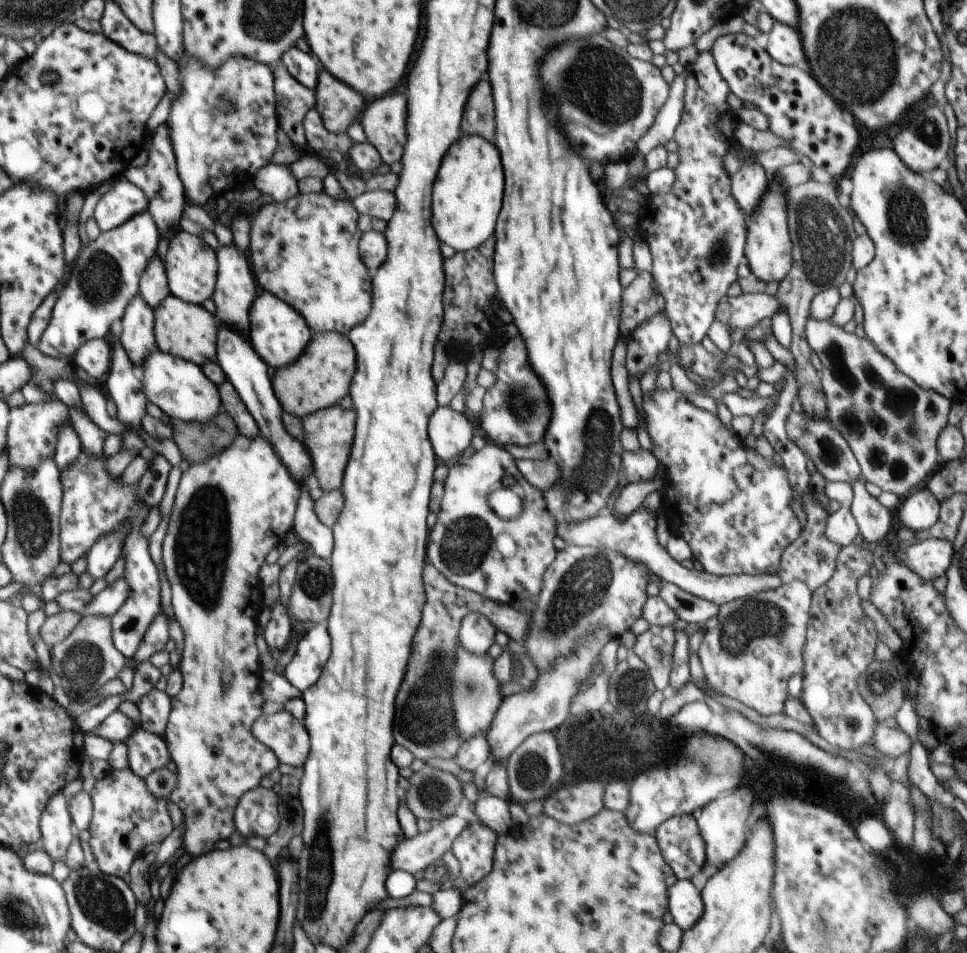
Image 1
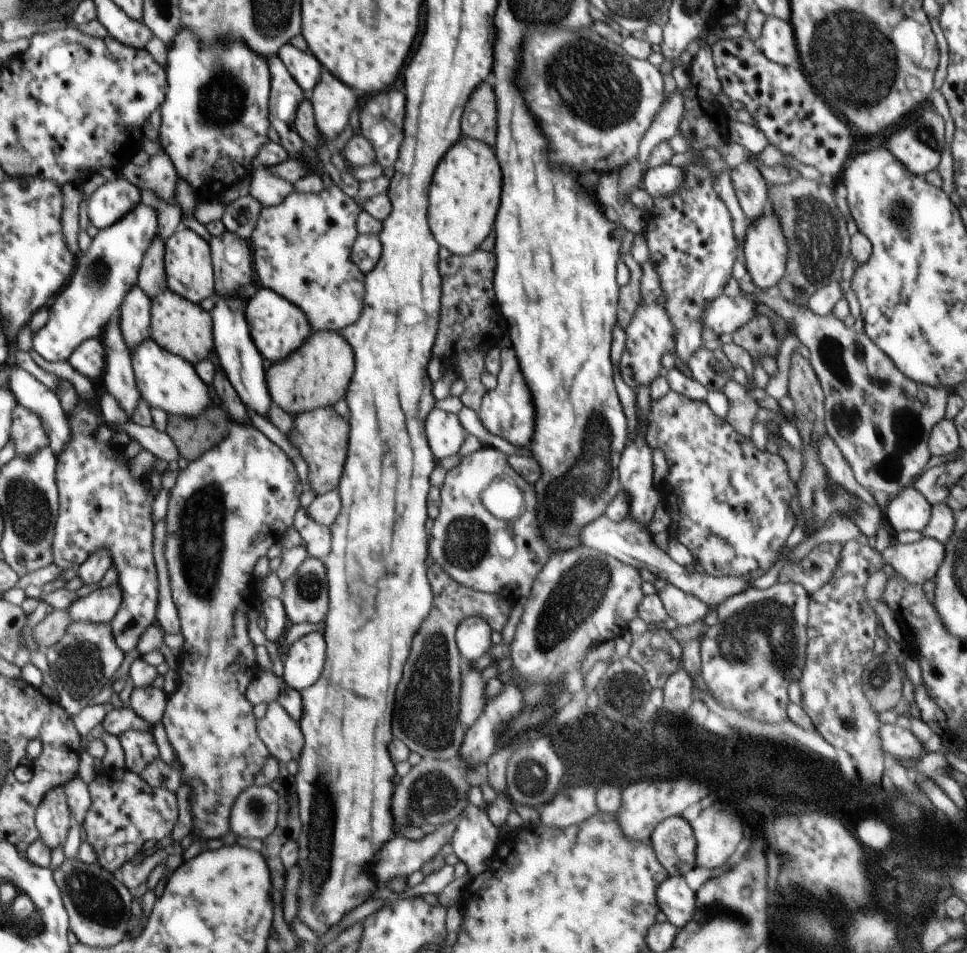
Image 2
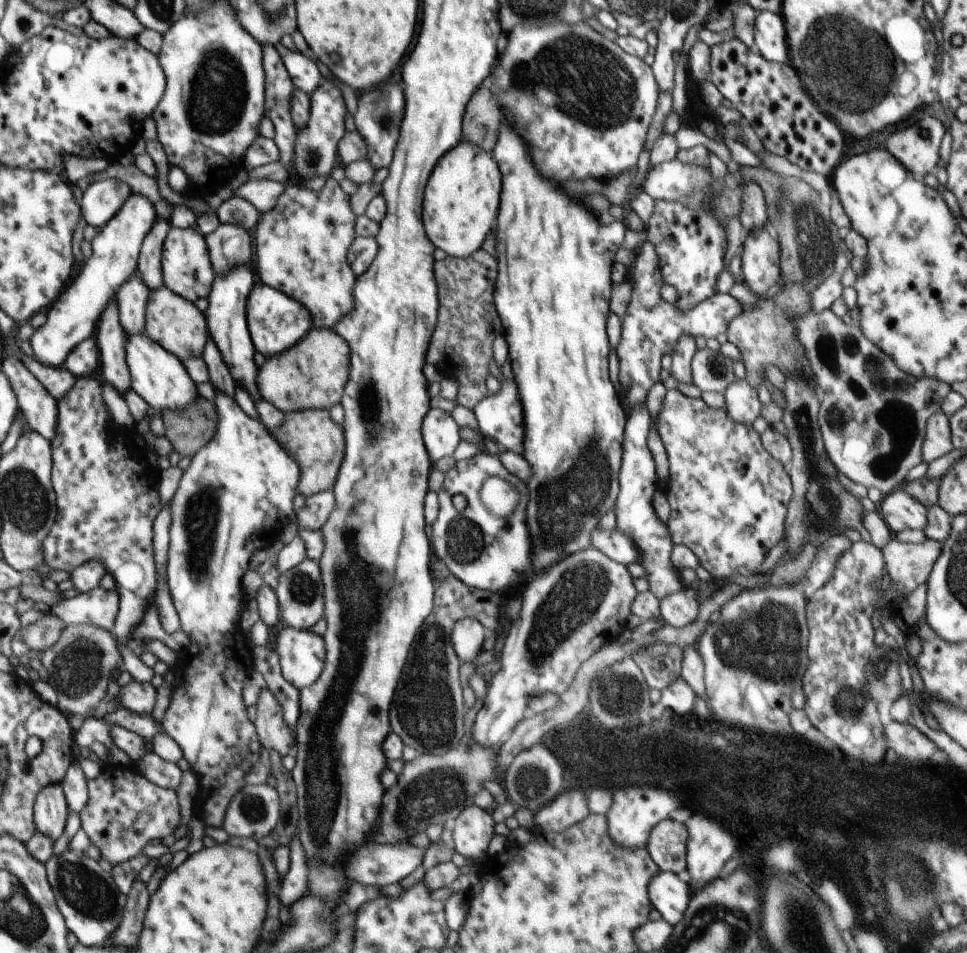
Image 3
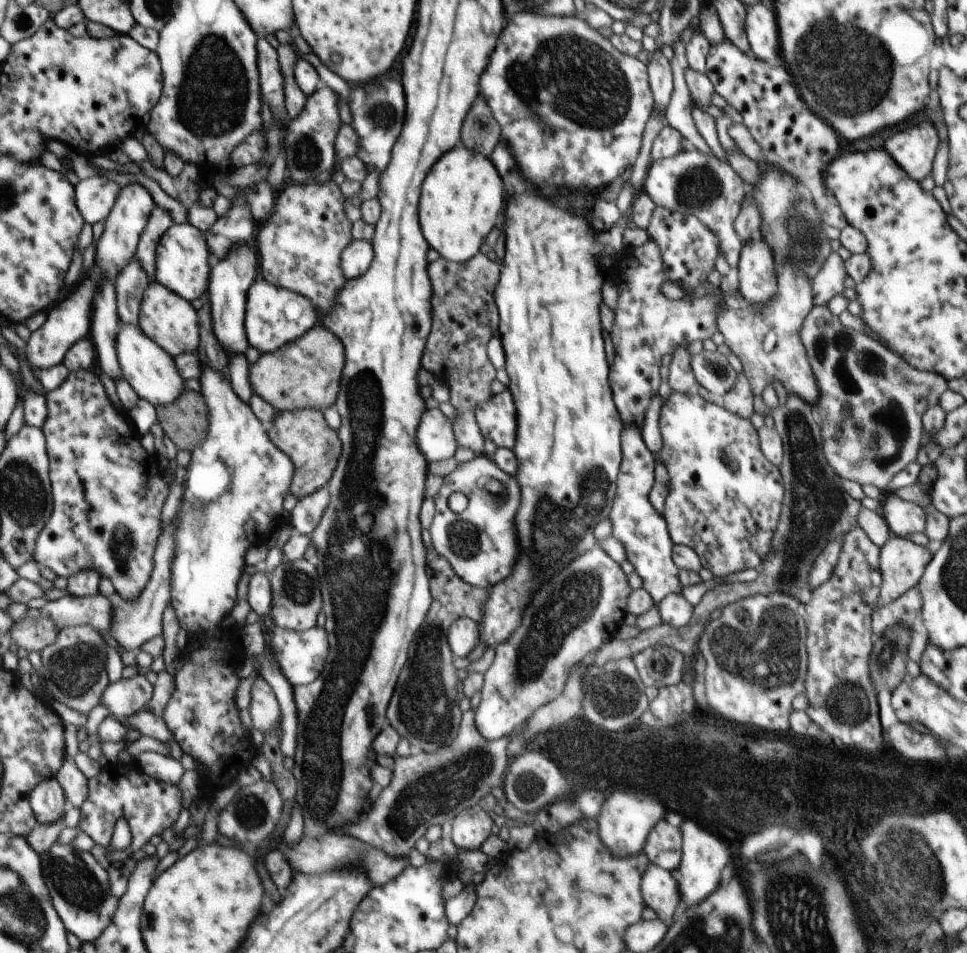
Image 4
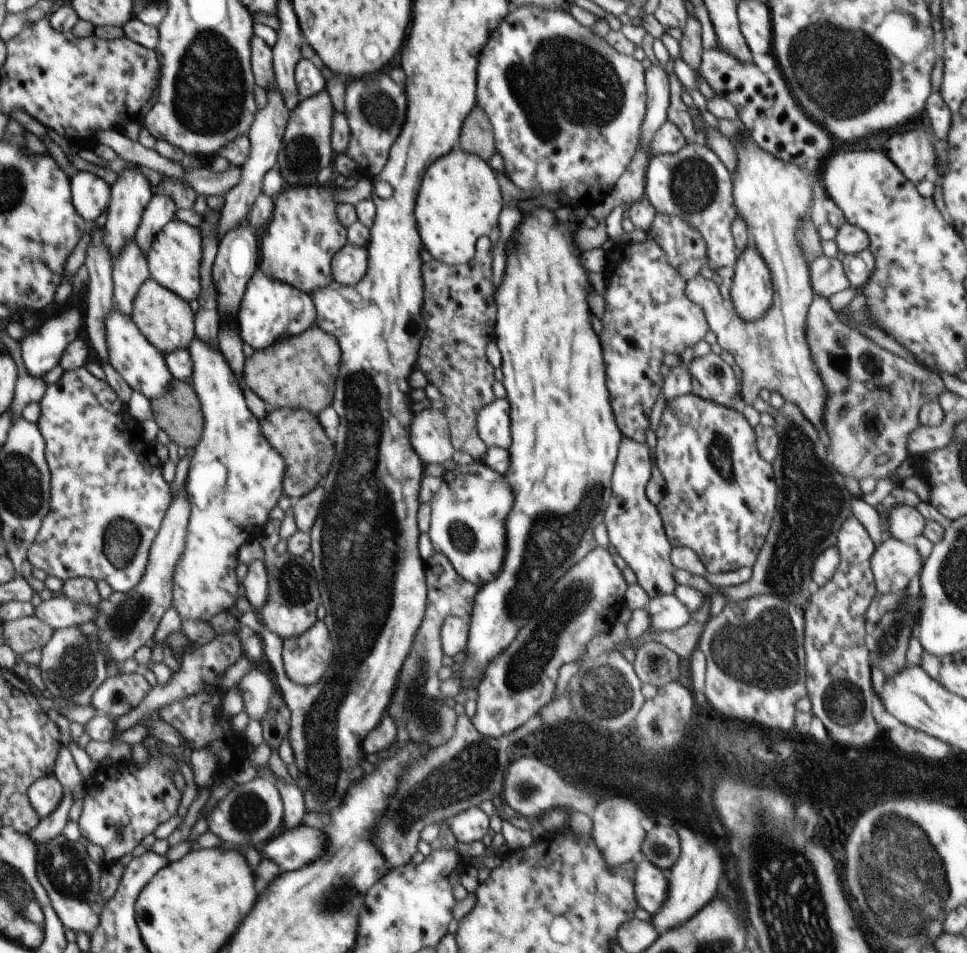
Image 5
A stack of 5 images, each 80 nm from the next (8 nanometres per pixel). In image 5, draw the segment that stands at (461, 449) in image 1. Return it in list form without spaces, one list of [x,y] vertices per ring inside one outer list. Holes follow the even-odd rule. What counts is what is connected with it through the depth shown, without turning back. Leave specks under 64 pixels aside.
[[[431,408],[415,413],[411,424],[411,445],[424,466],[440,462],[447,464],[452,460],[455,448],[445,412]]]

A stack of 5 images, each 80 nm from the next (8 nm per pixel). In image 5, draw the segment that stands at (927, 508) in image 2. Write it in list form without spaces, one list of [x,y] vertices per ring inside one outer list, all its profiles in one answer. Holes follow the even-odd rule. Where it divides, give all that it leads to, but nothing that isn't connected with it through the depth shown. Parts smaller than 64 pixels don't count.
[[[900,503],[894,505],[885,517],[889,524],[889,536],[914,544],[916,538],[923,534],[926,518],[917,507]]]

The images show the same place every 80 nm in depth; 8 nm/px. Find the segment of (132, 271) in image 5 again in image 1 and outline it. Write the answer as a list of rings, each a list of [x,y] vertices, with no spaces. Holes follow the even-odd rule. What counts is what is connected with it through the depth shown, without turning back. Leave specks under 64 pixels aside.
[[[140,295],[134,297],[122,318],[120,342],[138,371],[142,370],[146,357],[157,348],[154,327],[153,308]]]

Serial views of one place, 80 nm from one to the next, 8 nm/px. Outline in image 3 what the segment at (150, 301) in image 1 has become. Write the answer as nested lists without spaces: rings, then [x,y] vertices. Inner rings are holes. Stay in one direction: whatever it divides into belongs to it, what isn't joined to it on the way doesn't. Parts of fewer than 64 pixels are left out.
[[[158,218],[142,243],[137,262],[137,272],[150,291],[164,287],[161,258],[163,242],[170,227],[171,225],[168,222]]]

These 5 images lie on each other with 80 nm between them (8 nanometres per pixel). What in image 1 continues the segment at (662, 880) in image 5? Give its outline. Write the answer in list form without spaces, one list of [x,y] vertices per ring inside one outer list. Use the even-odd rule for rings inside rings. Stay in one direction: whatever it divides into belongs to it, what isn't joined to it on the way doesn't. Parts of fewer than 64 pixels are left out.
[[[680,879],[669,888],[669,912],[683,931],[690,930],[703,915],[701,891],[692,881]]]

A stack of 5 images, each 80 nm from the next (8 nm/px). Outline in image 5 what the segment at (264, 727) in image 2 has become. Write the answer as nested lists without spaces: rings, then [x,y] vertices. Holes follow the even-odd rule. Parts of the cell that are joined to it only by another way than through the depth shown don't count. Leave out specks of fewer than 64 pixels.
[[[252,668],[250,674],[244,676],[239,683],[244,698],[244,710],[252,720],[262,721],[270,708],[270,699],[275,693],[270,678]]]

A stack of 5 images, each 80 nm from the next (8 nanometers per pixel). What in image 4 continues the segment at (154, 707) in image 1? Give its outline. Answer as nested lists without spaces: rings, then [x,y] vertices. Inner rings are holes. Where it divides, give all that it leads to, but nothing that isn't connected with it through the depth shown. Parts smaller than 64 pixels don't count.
[[[135,675],[129,679],[120,679],[109,683],[101,696],[101,704],[110,710],[110,714],[127,727],[127,718],[144,711],[154,693],[154,686],[144,675]]]

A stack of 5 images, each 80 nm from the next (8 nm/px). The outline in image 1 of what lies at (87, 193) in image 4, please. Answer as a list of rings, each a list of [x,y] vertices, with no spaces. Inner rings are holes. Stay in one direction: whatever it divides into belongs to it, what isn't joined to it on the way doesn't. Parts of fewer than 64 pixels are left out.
[[[117,178],[115,186],[98,202],[93,216],[101,232],[106,232],[147,211],[148,205],[142,190],[130,181]]]

